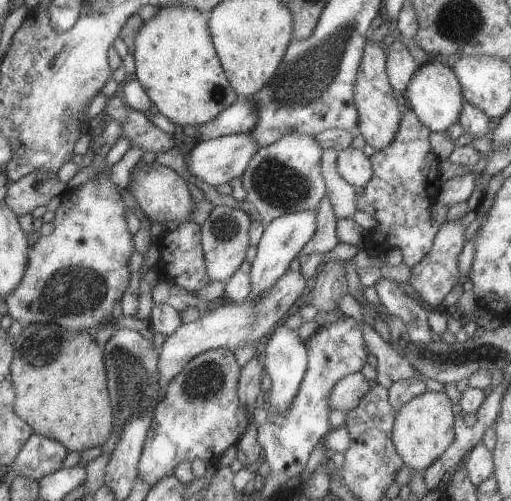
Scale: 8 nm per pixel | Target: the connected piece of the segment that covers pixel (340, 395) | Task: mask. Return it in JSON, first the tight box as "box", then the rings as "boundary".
{"box":[330,372,373,411],"boundary":[[[355,372],[340,379],[332,389],[330,406],[332,409],[349,411],[359,405],[361,398],[369,393],[373,383],[367,380],[361,372]]]}

